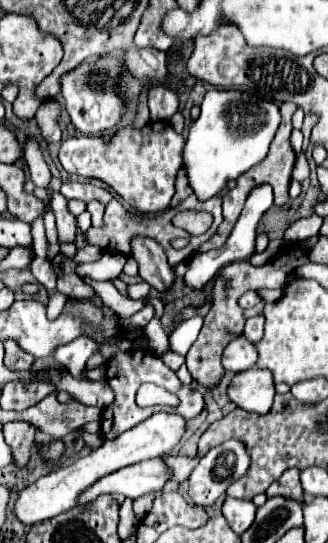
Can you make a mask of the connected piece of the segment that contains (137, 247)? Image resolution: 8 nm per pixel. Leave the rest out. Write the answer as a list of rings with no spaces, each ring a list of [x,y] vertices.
[[[136,235],[130,243],[132,247],[132,259],[136,259],[140,267],[140,277],[148,285],[152,285],[156,291],[166,293],[174,283],[174,271],[166,261],[166,253],[162,251],[162,245],[154,239],[144,239]]]

